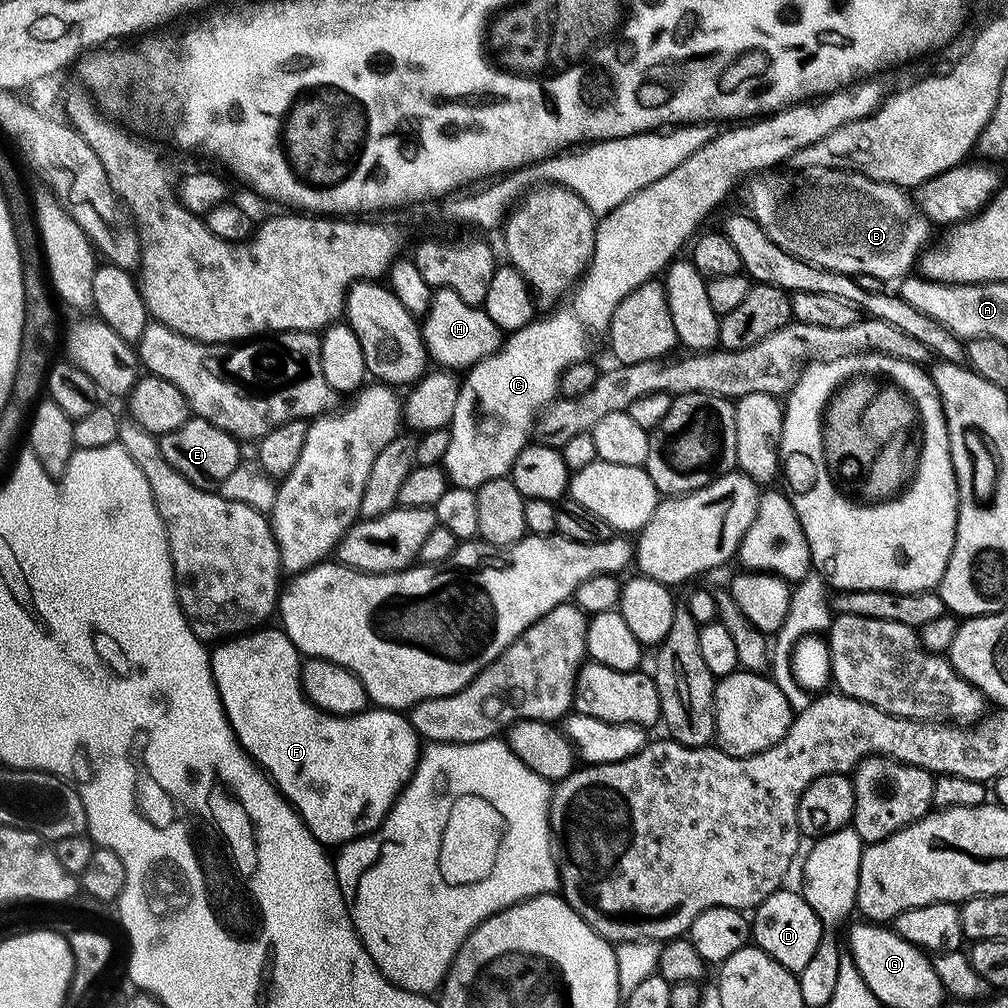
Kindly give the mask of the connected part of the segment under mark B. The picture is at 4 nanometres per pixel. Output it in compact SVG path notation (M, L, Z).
M810 168L792 172L785 176L760 174L747 181L748 189L744 192L747 211L760 223L762 230L766 230L770 242L782 246L782 250L794 254L794 258L802 262L847 276L873 276L885 282L896 282L915 269L912 267L928 240L930 221L920 213L915 199L905 189L845 168Z

